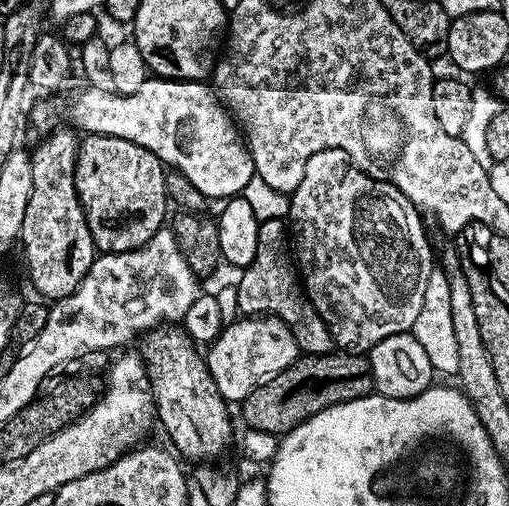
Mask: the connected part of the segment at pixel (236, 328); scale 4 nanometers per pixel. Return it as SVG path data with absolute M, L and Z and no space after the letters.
M276 315L239 317L236 323L228 322L215 342L206 348L207 368L228 404L239 405L261 385L273 381L301 352L293 333Z

